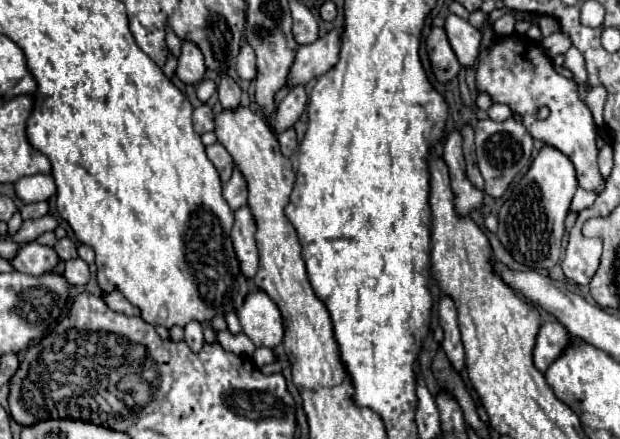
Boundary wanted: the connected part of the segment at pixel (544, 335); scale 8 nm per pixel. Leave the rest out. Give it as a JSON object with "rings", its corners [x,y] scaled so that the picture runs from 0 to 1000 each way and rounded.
{"rings":[[[892,731],[876,736],[869,749],[869,763],[866,763],[863,795],[860,795],[863,836],[873,850],[879,850],[885,841],[885,831],[911,804],[918,781],[921,781],[921,763],[905,736],[892,736]]]}

